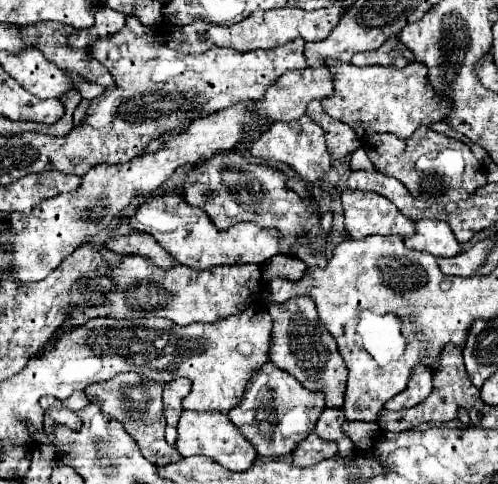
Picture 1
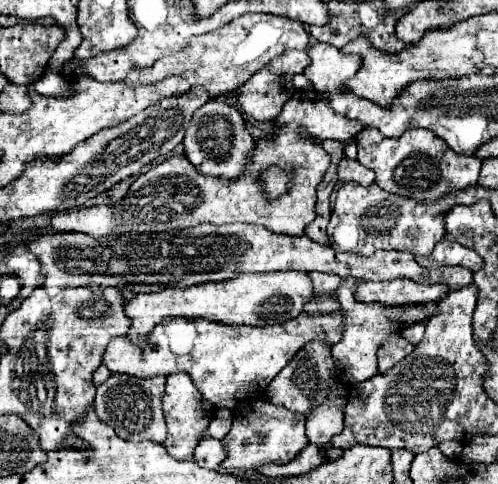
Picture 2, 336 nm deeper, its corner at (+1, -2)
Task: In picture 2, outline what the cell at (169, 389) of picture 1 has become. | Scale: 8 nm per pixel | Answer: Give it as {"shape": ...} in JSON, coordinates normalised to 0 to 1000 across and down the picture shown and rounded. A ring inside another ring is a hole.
{"shape":[[[353,771],[353,775],[341,775],[333,787],[325,845],[329,845],[333,878],[337,878],[337,907],[329,915],[337,940],[345,940],[357,952],[382,952],[394,915],[406,907],[410,890],[418,886],[418,874],[426,870],[426,857],[430,857],[426,837],[406,829],[402,808],[394,808],[394,800],[378,775]]]}

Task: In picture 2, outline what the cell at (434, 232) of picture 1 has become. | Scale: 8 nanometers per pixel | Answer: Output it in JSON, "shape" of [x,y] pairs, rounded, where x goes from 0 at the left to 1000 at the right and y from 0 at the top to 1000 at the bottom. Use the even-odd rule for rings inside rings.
{"shape":[[[888,494],[884,502],[876,502],[871,519],[859,531],[835,527],[835,539],[855,556],[896,552],[896,548],[928,548],[944,560],[956,560],[968,552],[968,531],[956,519],[936,514],[924,502],[900,498],[900,494]]]}

